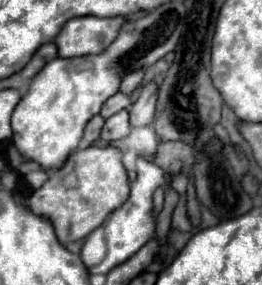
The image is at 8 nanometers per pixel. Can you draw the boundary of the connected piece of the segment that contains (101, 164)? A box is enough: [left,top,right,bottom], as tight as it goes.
[28,147,128,245]

